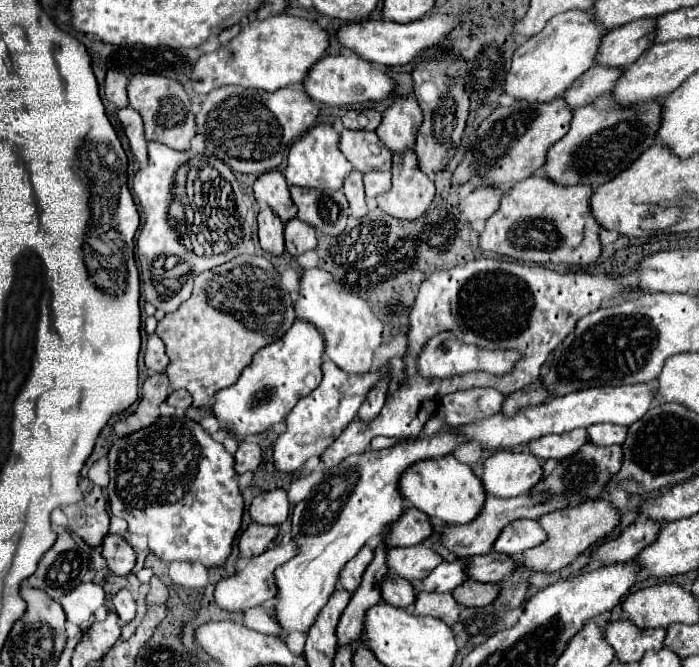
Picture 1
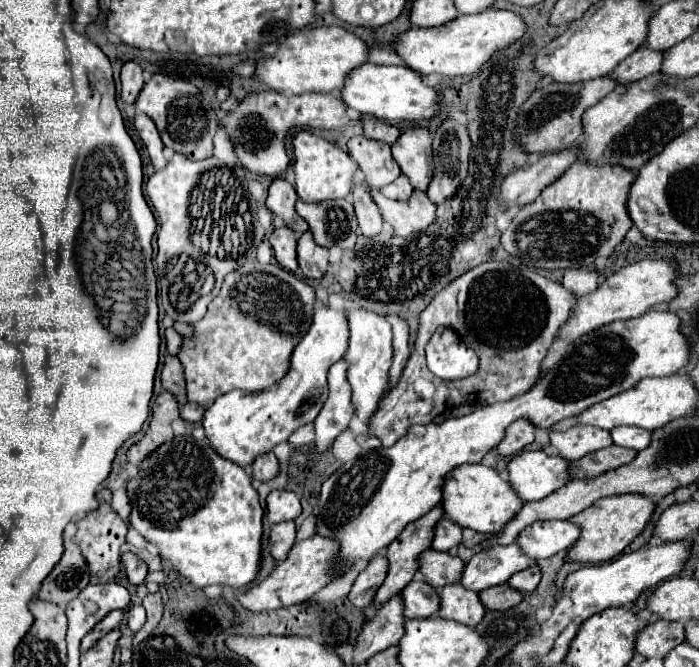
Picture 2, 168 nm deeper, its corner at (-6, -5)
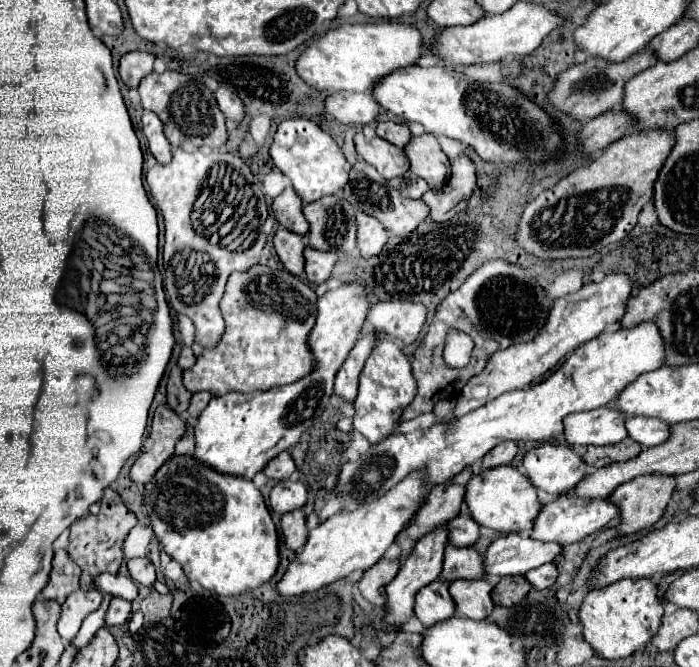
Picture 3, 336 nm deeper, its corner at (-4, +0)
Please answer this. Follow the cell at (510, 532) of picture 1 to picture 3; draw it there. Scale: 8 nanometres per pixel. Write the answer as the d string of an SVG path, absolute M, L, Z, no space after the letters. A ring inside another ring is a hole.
M559 496L557 500L553 500L541 508L539 516L533 520L531 538L567 546L567 544L583 540L585 536L589 536L593 532L599 532L613 518L617 518L617 506L613 506L609 500L579 500L579 498Z

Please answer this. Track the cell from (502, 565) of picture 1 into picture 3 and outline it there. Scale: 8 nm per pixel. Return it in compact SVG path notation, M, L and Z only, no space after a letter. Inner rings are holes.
M553 562L551 564L543 564L543 566L535 568L535 570L531 570L529 574L525 574L525 578L537 590L549 588L555 582L555 578L557 578L557 566Z

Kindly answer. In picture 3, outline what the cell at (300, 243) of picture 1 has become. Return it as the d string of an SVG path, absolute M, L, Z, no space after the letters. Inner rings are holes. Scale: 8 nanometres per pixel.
M311 246L305 248L305 276L309 282L321 284L331 276L331 268L337 262L335 252L319 252Z

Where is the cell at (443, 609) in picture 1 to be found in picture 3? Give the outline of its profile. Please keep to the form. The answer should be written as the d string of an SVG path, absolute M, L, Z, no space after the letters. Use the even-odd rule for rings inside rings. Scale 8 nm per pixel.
M479 578L479 580L455 580L449 586L449 594L455 602L455 614L467 616L473 620L483 620L491 614L491 590L497 580Z

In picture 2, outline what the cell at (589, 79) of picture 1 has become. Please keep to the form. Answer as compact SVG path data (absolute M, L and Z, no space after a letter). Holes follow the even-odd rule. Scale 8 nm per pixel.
M647 47L637 49L635 53L631 53L627 59L623 59L619 63L619 67L611 73L611 77L615 77L619 83L631 83L631 81L643 79L651 73L659 73L663 55L665 55L665 51L655 51L655 49L647 49Z

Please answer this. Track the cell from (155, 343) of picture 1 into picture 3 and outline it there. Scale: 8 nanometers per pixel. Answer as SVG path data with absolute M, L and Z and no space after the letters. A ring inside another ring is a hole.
M175 364L169 372L169 380L167 380L167 404L181 416L185 416L183 412L187 410L189 406L189 400L191 400L191 392L185 390L185 386L181 384L181 376L183 376L183 370L179 368L179 364Z

